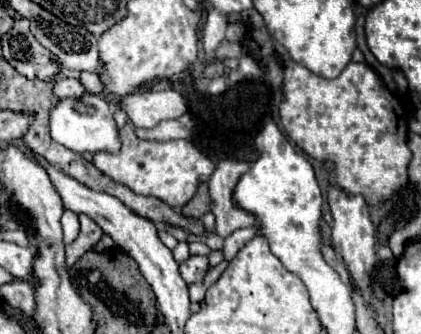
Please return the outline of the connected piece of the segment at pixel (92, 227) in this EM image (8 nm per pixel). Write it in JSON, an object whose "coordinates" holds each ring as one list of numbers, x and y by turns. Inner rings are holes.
{"coordinates":[[80,216,80,236,66,246,66,268,70,268,84,252,88,252,100,238,102,238,102,230,96,226,96,222,92,222,92,218,88,216]]}

